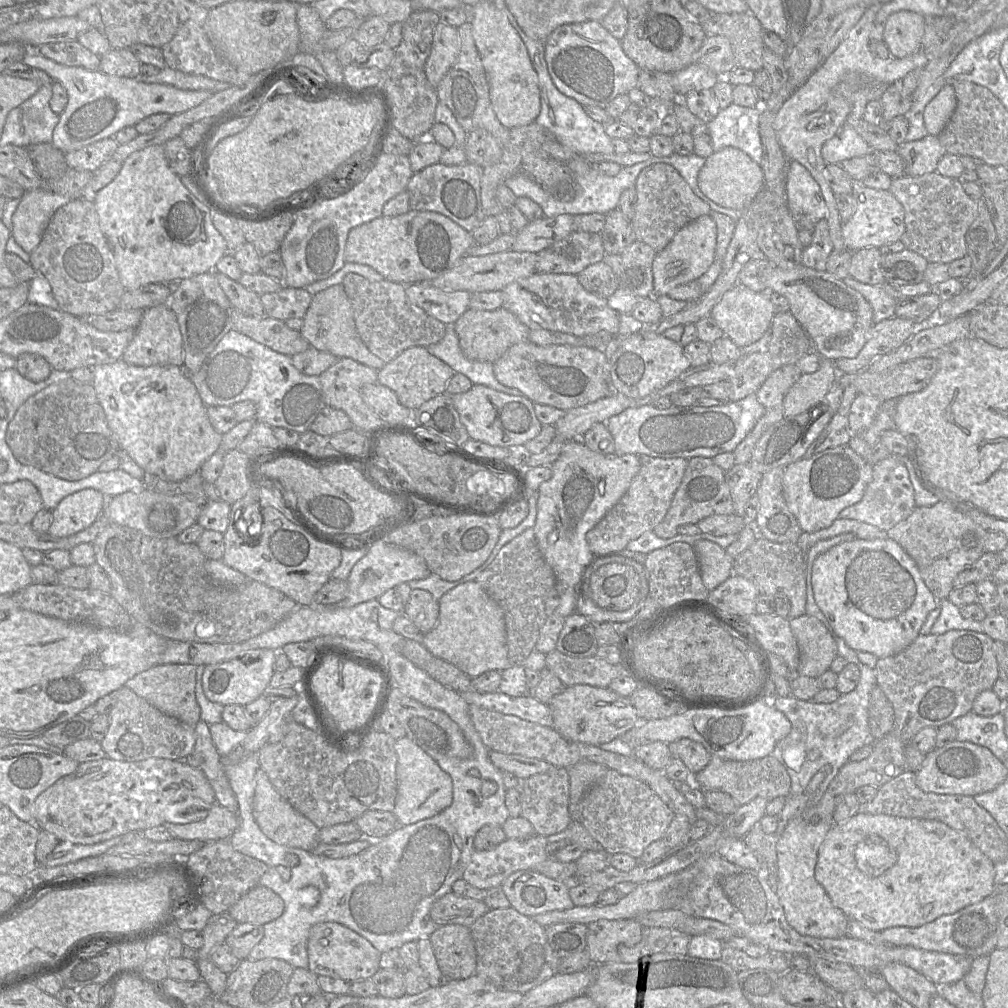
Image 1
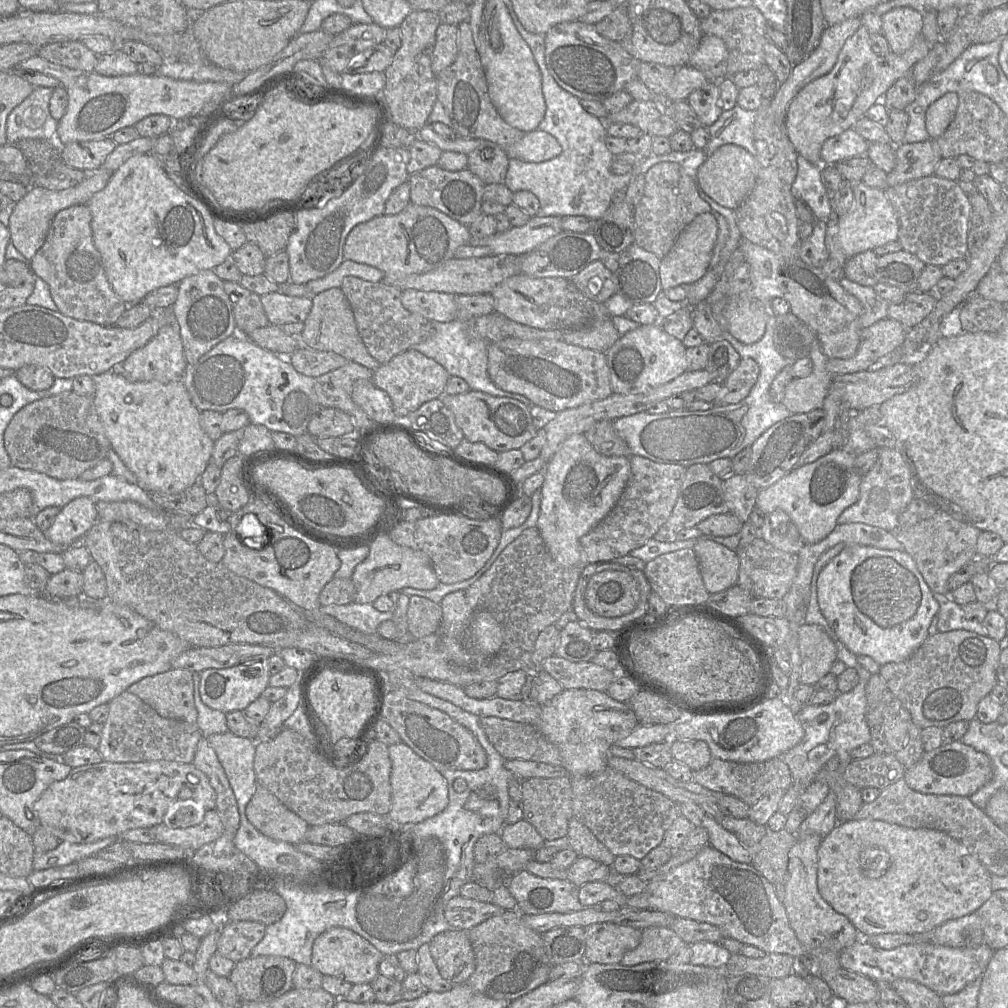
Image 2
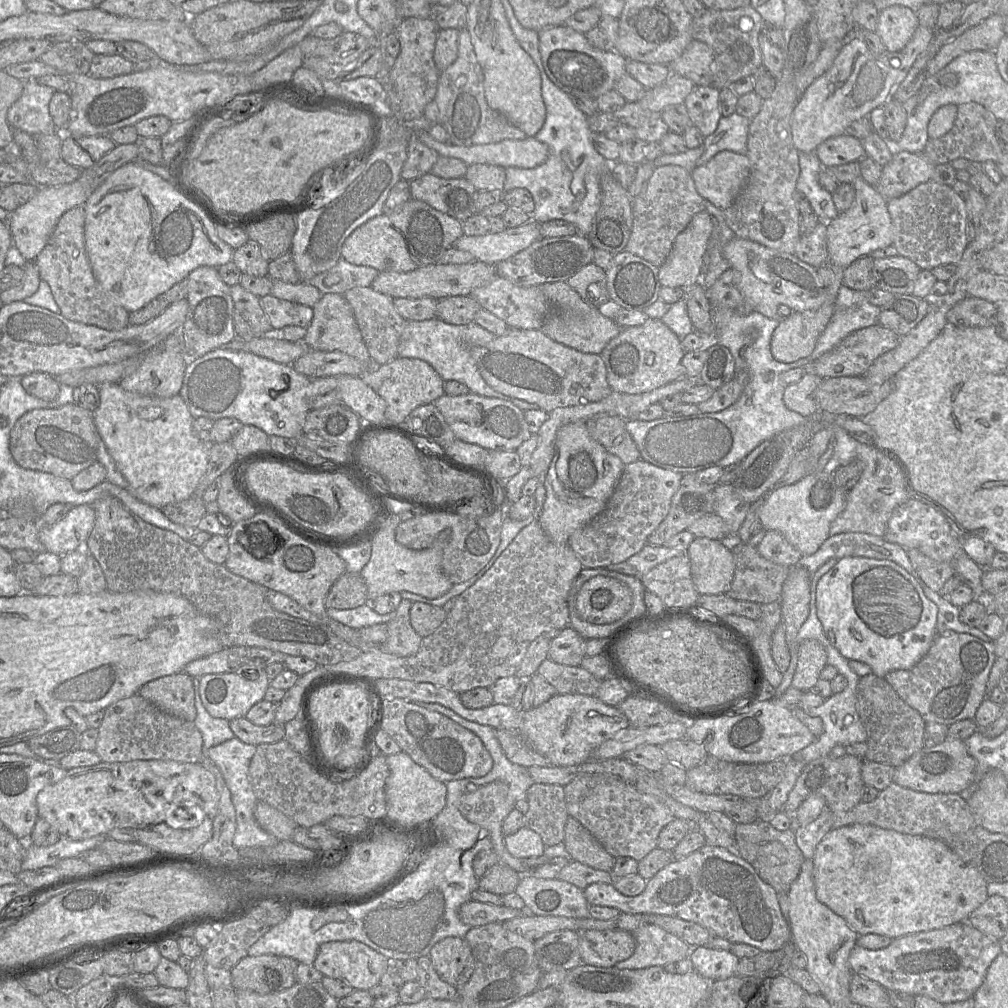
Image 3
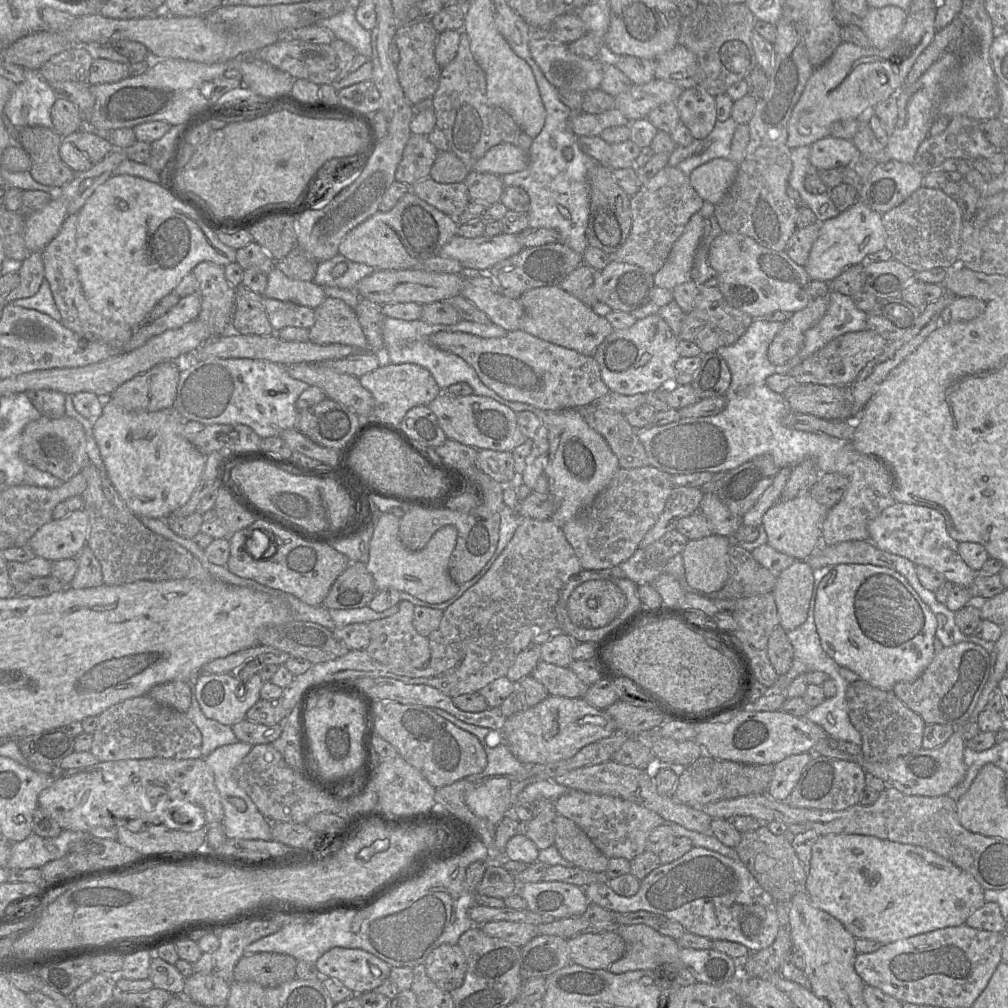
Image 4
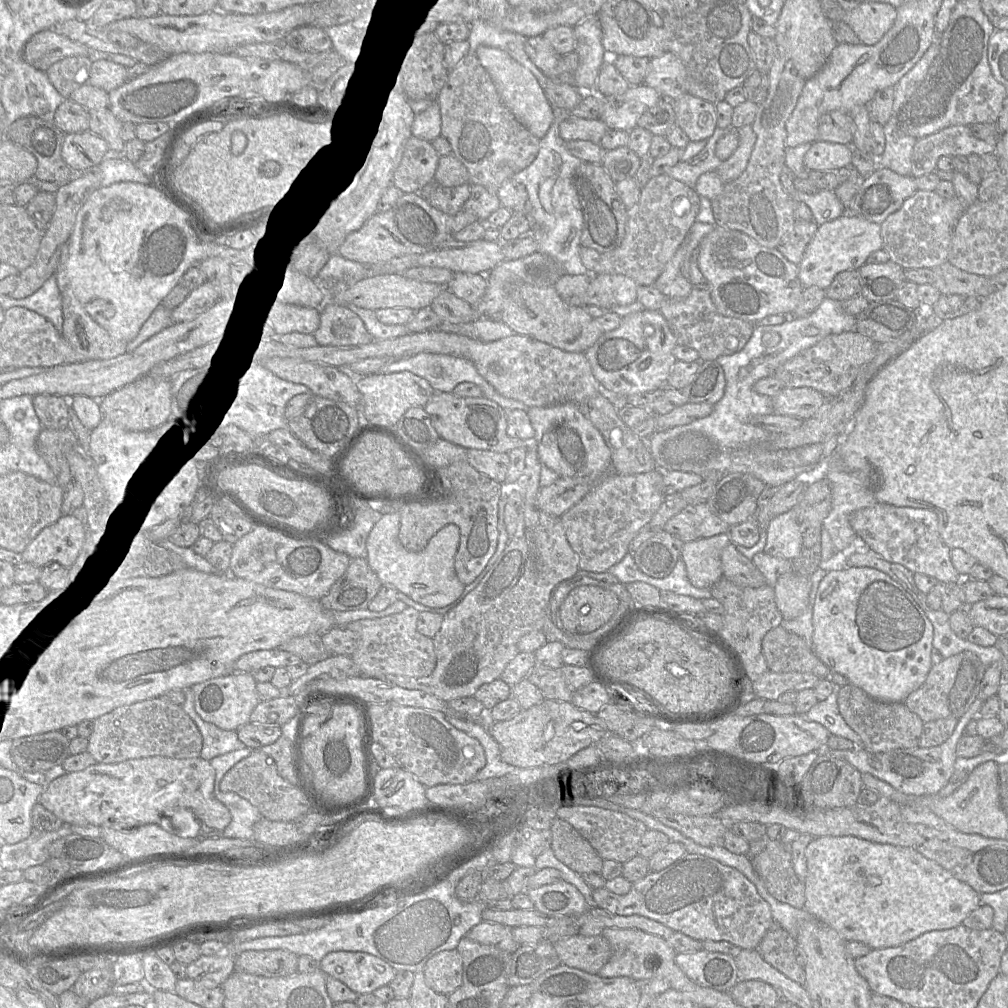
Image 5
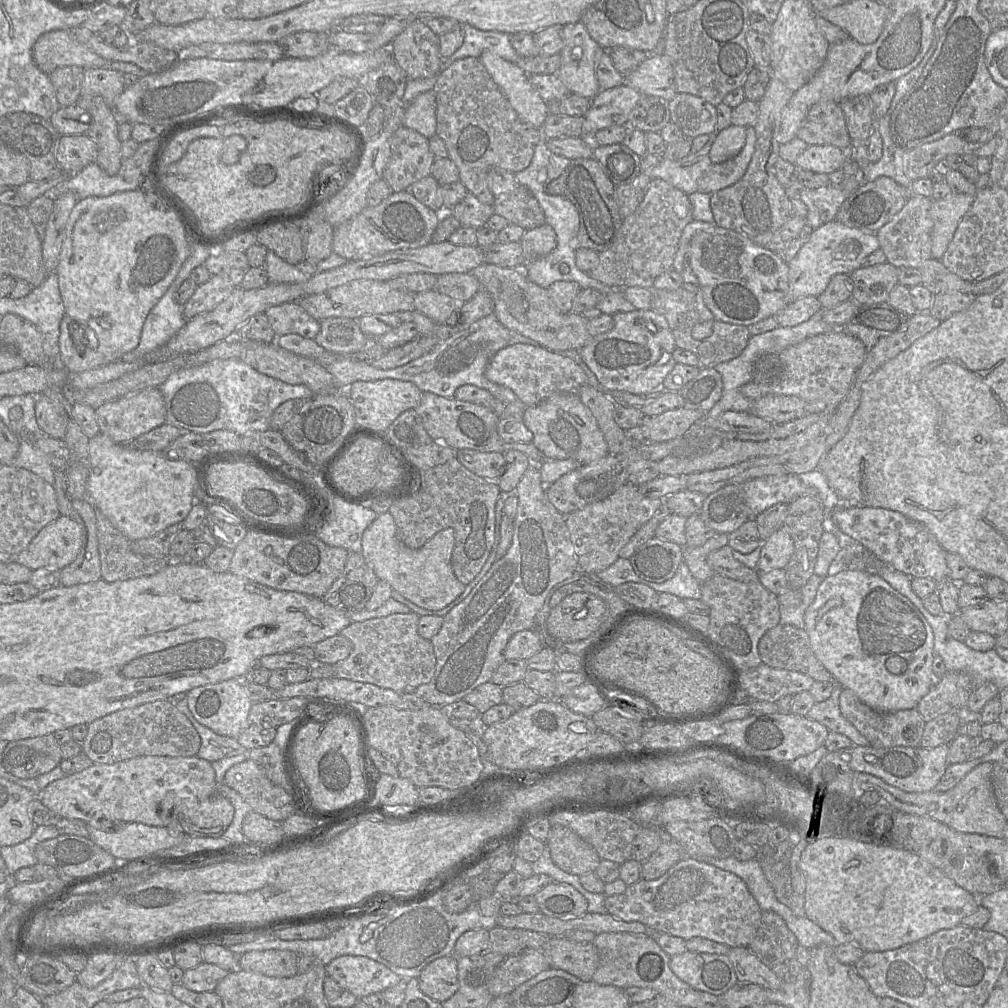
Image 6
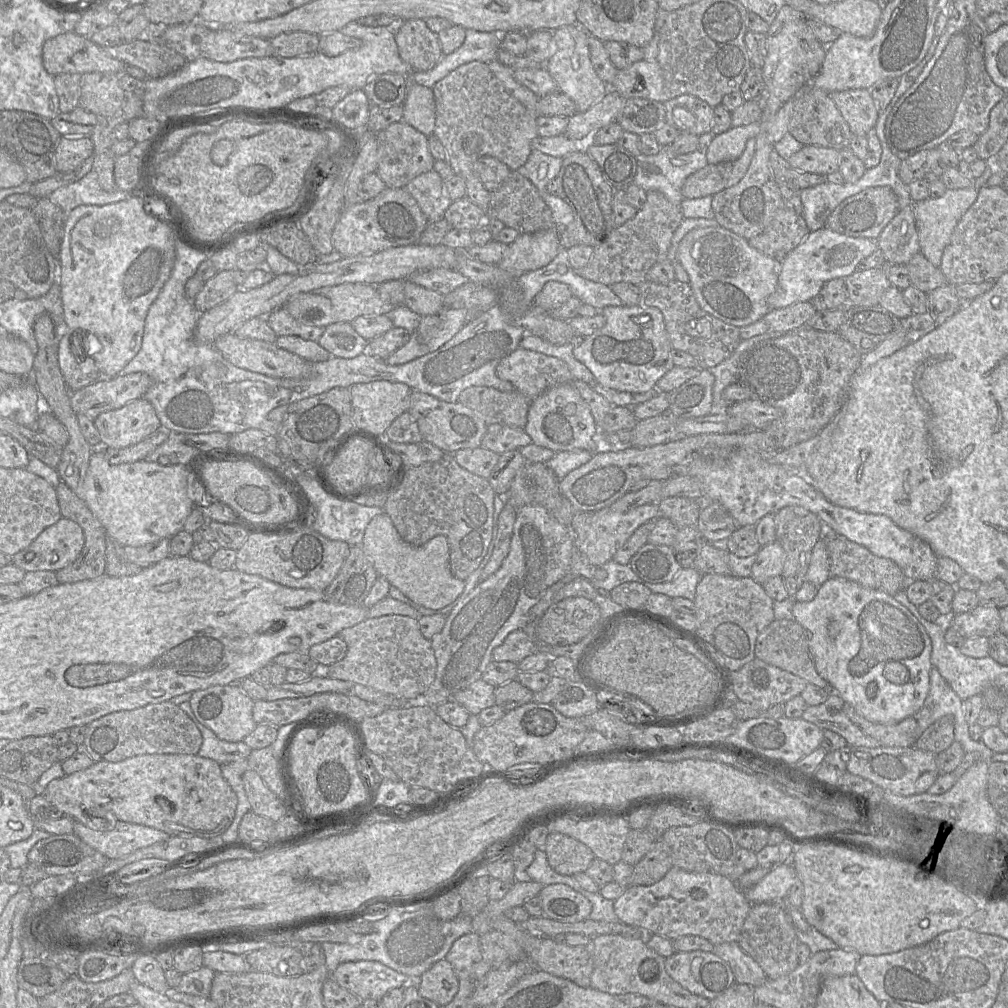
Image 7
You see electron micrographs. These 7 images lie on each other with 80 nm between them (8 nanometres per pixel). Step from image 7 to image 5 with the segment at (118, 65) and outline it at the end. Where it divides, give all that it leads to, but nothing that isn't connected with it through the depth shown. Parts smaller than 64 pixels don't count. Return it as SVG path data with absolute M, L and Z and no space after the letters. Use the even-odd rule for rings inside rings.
M53 29L34 34L25 44L23 58L34 68L46 72L55 62L70 56L95 57L86 46L56 33Z

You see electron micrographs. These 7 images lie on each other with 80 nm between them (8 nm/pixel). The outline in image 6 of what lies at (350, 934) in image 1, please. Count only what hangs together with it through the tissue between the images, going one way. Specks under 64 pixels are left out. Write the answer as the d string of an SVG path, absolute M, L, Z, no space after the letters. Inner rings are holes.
M342 955L326 965L327 976L358 999L396 985L402 977L369 957Z

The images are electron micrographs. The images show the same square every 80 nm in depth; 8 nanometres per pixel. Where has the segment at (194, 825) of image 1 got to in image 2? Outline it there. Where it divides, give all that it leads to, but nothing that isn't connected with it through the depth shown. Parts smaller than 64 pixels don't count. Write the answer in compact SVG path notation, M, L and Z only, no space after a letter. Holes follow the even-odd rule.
M216 809L207 810L201 823L187 828L170 828L157 824L149 828L155 842L175 844L186 849L197 850L220 837L223 823Z

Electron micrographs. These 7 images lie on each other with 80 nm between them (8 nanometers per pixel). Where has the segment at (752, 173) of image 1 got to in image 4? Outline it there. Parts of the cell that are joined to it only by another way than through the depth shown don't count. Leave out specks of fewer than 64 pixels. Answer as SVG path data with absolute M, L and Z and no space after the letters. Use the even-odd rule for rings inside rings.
M716 158L695 168L689 178L696 193L705 202L718 204L733 183L738 165L726 158Z

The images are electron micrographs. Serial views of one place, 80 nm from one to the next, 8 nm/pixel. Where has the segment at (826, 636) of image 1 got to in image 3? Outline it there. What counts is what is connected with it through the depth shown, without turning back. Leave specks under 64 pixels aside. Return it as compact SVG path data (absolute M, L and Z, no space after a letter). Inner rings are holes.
M814 639L803 641L798 647L798 660L791 687L802 692L811 690L820 679L822 669L827 665L824 647Z

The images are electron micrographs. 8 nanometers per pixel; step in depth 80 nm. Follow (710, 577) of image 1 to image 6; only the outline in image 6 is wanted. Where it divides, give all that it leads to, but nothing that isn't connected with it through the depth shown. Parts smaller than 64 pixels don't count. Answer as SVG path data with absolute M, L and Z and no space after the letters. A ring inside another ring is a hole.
M717 533L701 546L683 546L683 562L688 566L693 577L701 584L714 574L707 562L708 555L725 545L728 545L728 534Z

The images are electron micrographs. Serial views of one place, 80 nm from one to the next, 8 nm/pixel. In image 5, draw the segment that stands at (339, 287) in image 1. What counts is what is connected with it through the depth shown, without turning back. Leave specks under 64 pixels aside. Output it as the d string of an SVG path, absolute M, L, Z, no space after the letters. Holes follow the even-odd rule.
M326 302L320 308L320 324L313 336L322 346L354 346L372 339L351 309L334 302Z

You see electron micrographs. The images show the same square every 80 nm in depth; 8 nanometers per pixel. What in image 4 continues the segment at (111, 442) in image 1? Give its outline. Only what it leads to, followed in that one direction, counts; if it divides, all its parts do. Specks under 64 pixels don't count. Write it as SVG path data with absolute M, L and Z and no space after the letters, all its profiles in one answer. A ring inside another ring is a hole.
M43 415L29 422L22 433L21 458L29 465L68 481L90 462L86 452L86 435L83 426L74 418L64 415L51 419Z

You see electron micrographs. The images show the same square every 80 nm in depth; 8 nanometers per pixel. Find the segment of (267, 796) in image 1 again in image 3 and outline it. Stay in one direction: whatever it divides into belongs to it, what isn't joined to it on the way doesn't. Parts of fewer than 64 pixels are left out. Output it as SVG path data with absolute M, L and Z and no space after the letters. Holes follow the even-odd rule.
M257 801L254 817L259 826L278 841L291 840L298 826L291 818L264 801Z

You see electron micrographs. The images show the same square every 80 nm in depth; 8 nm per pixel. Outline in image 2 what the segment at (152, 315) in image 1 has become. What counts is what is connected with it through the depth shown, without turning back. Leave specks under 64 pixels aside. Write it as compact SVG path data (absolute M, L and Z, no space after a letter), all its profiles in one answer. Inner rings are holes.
M172 322L162 326L147 344L132 352L117 369L130 382L158 381L169 383L183 381L186 367L187 362L179 326L176 322Z

